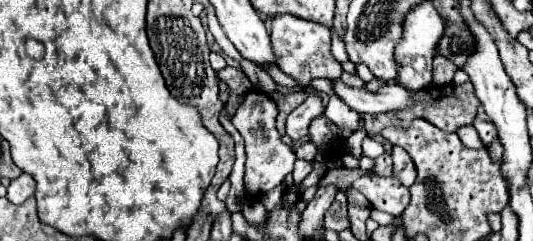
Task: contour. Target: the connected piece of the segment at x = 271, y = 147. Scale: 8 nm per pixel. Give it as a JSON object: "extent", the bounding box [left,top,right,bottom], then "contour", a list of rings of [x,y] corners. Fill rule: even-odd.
{"extent":[233,93,295,199],"contour":[[[259,93],[251,95],[249,103],[245,103],[245,107],[247,107],[247,109],[243,109],[245,113],[233,117],[233,125],[241,133],[241,137],[245,139],[247,163],[245,163],[243,187],[247,191],[247,199],[259,199],[267,191],[271,191],[277,185],[281,185],[283,179],[293,171],[295,153],[287,145],[281,143],[281,135],[275,129],[277,105],[275,105],[275,101],[269,95],[261,93],[261,99],[259,99]],[[259,113],[261,113],[261,117],[259,117]]]}

